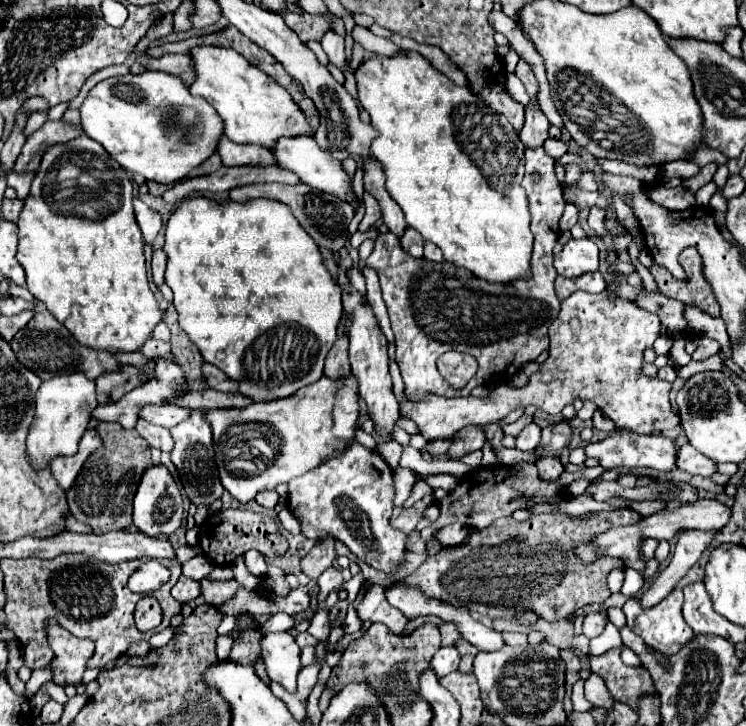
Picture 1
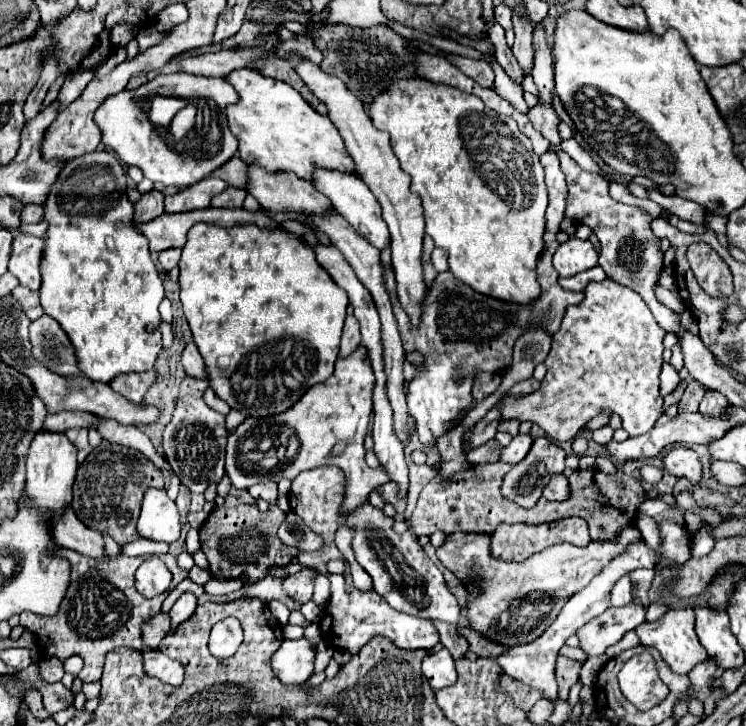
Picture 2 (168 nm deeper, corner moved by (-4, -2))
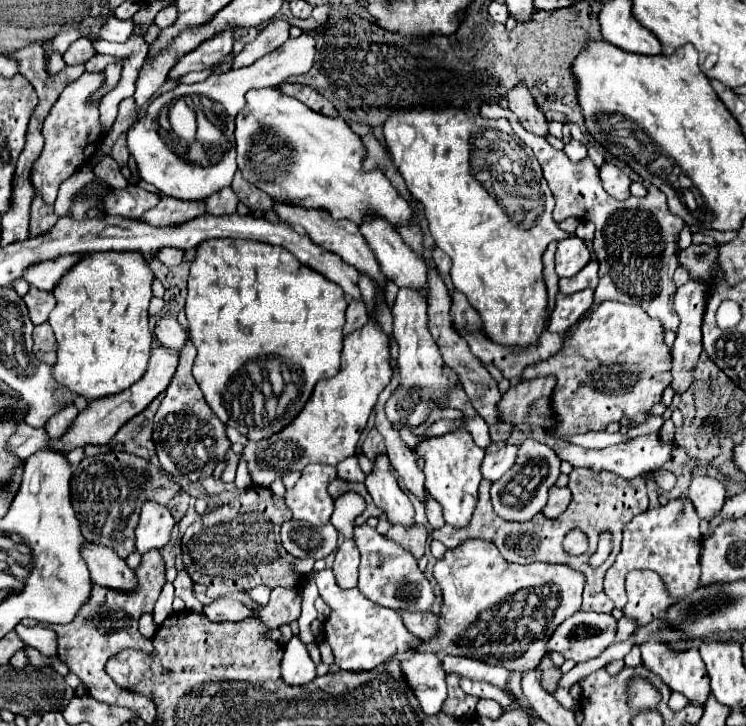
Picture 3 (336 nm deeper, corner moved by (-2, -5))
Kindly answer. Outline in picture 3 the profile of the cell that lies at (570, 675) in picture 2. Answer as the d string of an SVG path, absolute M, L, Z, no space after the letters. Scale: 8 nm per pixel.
M543 656L539 666L543 666L543 686L547 686L547 690L555 692L559 688L559 680L563 676L561 668L553 666L553 660L549 656Z

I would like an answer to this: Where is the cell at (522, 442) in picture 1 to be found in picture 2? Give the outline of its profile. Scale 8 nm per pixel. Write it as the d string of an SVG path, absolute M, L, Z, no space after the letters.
M517 435L517 437L513 437L513 441L511 441L507 447L503 447L499 459L501 459L503 463L517 465L517 463L527 455L531 443L533 443L533 437L531 437L531 435Z

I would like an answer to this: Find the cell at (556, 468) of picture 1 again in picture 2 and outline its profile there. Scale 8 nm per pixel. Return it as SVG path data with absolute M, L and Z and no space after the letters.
M553 475L553 479L547 483L543 497L549 501L565 501L569 497L569 481L565 475Z

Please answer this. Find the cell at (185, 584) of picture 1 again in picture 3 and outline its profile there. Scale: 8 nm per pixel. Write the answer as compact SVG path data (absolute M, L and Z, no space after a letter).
M165 584L161 596L159 596L157 604L155 604L155 610L153 610L153 618L155 618L157 624L165 622L165 618L169 618L173 614L173 608L171 608L173 598L175 598L173 596L173 584Z

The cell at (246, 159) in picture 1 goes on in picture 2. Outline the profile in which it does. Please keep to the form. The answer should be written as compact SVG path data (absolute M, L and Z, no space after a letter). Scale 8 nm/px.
M249 167L249 185L247 191L259 201L259 205L265 211L273 213L305 213L305 215L321 215L321 211L331 211L333 205L329 203L329 197L319 193L309 181L297 179L291 173L267 173L263 167Z

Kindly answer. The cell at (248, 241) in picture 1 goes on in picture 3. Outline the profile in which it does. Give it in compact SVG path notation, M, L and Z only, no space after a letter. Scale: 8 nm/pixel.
M207 240L207 242L201 242L197 246L197 254L195 254L195 260L191 262L191 270L189 270L189 294L187 294L187 306L185 306L185 314L187 314L187 322L189 322L189 334L191 334L191 342L195 344L197 348L197 358L195 358L195 366L193 366L193 376L199 384L199 388L203 390L205 398L207 398L207 404L213 408L213 412L217 414L217 418L233 428L237 428L243 436L249 436L251 430L255 428L255 420L253 420L253 392L259 390L253 386L253 380L251 380L251 372L249 372L249 364L253 364L253 360L265 356L265 354L277 354L277 356L283 356L287 358L289 362L297 364L301 370L303 370L303 396L299 396L299 400L295 400L293 408L289 408L289 416L295 416L299 412L299 408L307 402L313 386L323 380L323 378L331 378L339 372L339 356L341 356L341 344L343 344L343 334L341 334L341 328L343 328L343 322L345 322L345 308L347 308L347 302L345 302L345 294L343 290L339 290L339 286L335 286L333 282L329 282L327 278L323 278L319 272L303 266L289 250L281 248L281 246L273 246L273 244L265 244L265 242L255 242L255 240Z

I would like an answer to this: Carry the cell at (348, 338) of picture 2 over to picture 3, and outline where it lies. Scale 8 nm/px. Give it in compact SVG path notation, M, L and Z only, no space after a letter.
M351 300L349 308L347 308L347 320L343 326L343 334L349 336L351 332L363 328L369 322L367 318L367 310L365 310L365 302L363 300Z

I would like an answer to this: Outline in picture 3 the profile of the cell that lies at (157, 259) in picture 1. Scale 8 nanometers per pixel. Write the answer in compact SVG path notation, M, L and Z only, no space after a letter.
M163 248L157 252L157 258L165 264L165 266L177 266L181 264L183 258L183 250L175 250L175 248Z

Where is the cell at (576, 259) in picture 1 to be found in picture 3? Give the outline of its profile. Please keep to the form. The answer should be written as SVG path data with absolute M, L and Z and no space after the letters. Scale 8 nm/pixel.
M569 236L557 244L555 252L555 272L559 278L575 276L591 260L591 252L585 242L577 236Z

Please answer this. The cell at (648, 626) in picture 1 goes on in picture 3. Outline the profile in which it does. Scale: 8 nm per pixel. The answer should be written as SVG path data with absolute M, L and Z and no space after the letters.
M649 638L647 642L641 644L641 654L643 654L643 664L661 676L661 680L675 692L681 692L689 698L691 704L699 704L703 706L707 702L707 694L709 694L709 678L707 678L707 668L699 656L697 646L691 646L689 650L677 652L673 650L667 642L659 642L655 638Z

